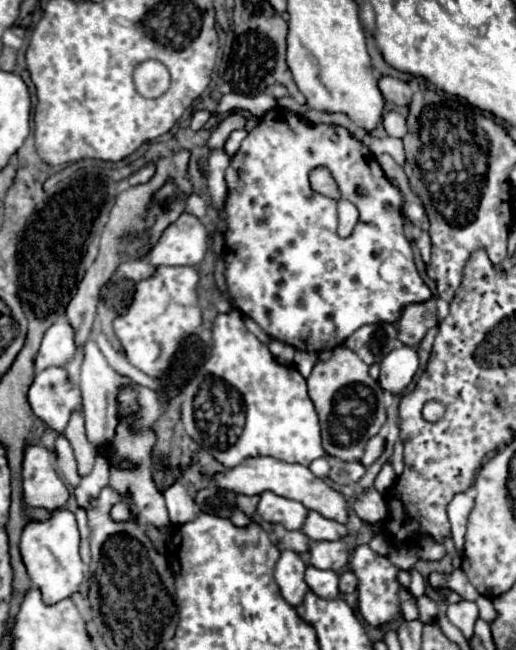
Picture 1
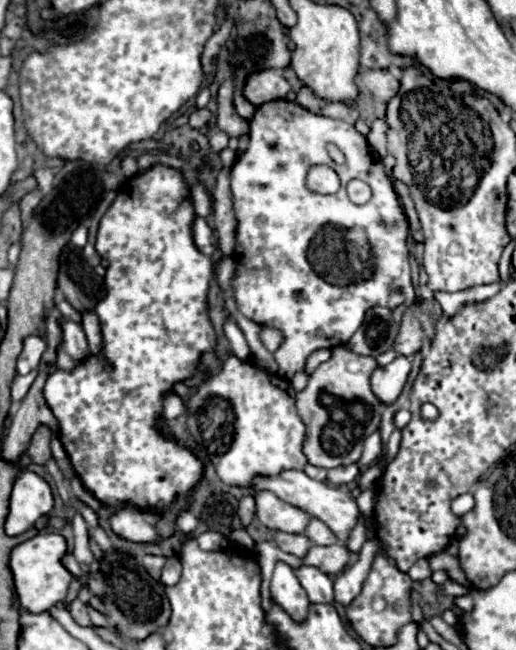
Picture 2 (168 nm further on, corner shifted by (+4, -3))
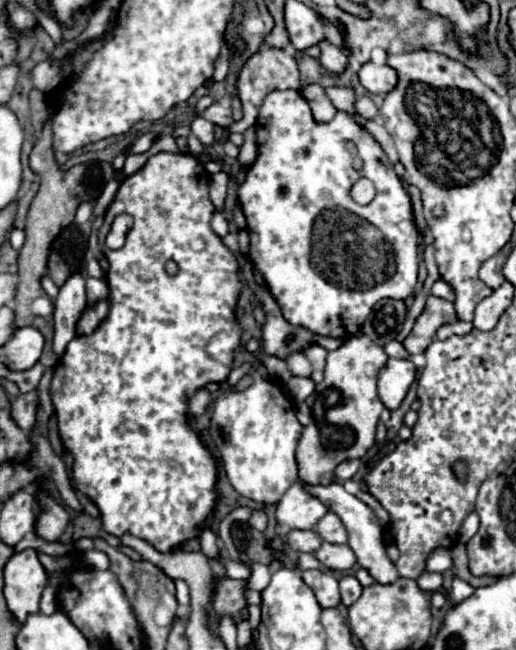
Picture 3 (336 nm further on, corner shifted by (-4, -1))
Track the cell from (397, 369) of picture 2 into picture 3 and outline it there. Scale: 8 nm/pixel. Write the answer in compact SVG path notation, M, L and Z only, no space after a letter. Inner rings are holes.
M388 359L378 373L378 395L382 403L390 411L398 409L414 379L416 367L410 359Z

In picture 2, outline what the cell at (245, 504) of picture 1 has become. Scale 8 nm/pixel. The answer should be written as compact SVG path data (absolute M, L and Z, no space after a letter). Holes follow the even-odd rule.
M242 497L240 499L240 505L238 505L238 517L240 517L240 521L242 521L242 525L244 527L248 527L250 525L250 521L252 521L252 517L254 517L254 499L252 497Z

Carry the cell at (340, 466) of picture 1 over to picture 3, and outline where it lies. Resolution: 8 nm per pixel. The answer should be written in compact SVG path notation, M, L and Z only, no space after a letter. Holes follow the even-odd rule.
M350 459L350 461L342 461L342 465L334 469L334 475L338 481L348 481L356 477L358 469L360 469L360 459Z

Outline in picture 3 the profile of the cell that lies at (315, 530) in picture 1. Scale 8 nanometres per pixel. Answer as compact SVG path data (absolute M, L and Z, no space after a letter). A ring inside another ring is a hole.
M330 511L316 523L314 529L328 543L346 543L346 529L344 529L342 521Z

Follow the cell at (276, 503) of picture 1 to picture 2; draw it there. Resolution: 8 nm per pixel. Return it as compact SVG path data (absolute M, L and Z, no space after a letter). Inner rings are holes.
M272 491L256 493L256 517L268 527L284 533L304 533L312 515L282 501Z

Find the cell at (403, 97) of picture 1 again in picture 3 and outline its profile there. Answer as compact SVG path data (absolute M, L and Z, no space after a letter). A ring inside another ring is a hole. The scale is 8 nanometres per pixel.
M364 63L360 69L360 83L370 91L370 93L380 93L386 95L390 93L396 83L398 83L398 73L388 67L388 65L374 65L374 63Z

